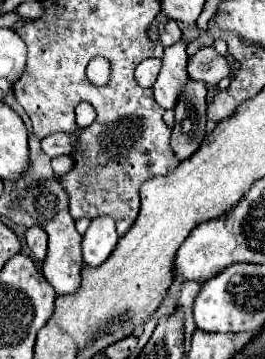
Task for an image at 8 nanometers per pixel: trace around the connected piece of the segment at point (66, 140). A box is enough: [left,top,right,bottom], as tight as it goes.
[41,133,77,157]

